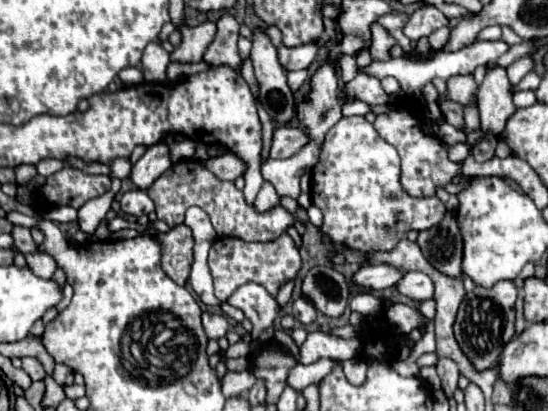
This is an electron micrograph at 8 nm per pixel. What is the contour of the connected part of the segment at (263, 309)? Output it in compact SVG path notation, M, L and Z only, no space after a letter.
M246 283L242 285L230 299L228 303L232 307L238 307L246 319L252 323L252 341L258 343L258 337L272 327L274 319L278 317L278 303L276 299L258 283Z

